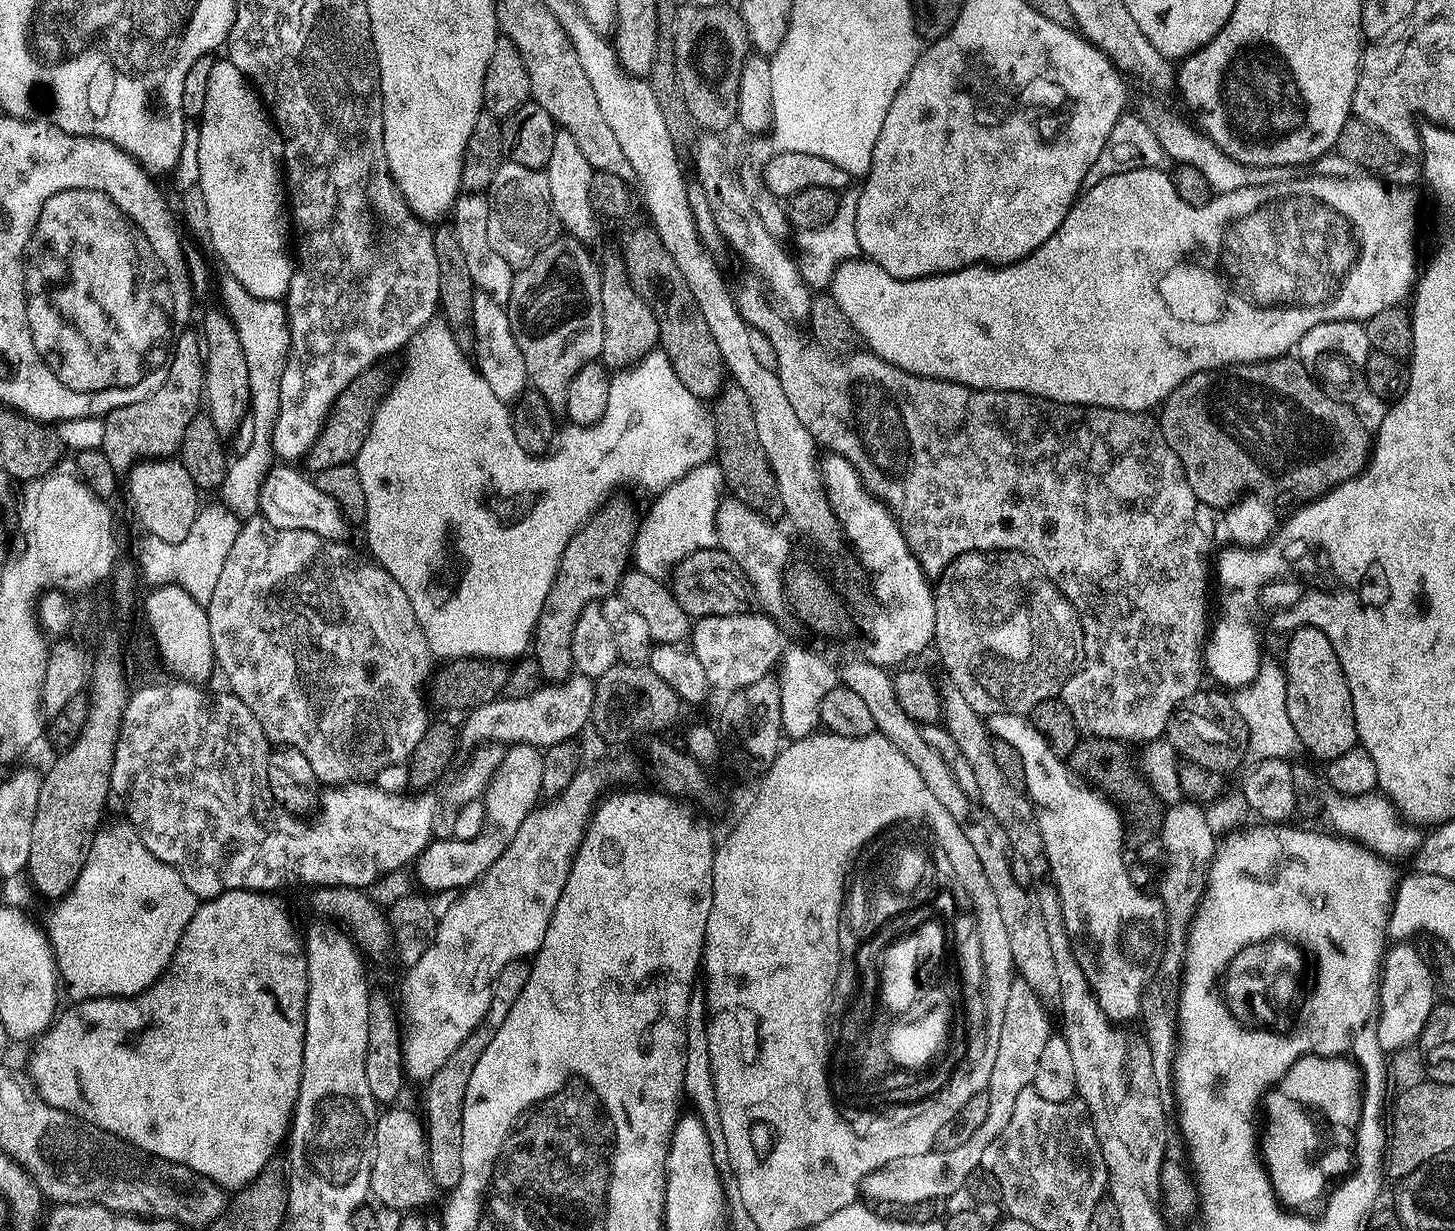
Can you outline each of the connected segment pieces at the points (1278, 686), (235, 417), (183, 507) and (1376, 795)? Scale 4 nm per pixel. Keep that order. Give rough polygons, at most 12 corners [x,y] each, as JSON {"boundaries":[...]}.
{"boundaries":[[[1279,663],[1232,696],[1253,761],[1288,760],[1300,739]],[[223,311],[202,331],[206,413],[231,433],[250,406],[246,358]],[[179,459],[137,461],[128,504],[147,535],[190,534],[200,490]],[[1376,790],[1329,795],[1333,833],[1388,862],[1415,857],[1425,833]]]}

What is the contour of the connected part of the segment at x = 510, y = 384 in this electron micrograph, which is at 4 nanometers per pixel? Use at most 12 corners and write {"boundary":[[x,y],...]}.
{"boundary":[[474,298],[476,369],[494,398],[529,387],[507,307]]}

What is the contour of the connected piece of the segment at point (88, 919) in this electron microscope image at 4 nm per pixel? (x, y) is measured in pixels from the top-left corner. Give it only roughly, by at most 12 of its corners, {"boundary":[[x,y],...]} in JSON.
{"boundary":[[135,828],[97,832],[46,936],[69,1001],[141,996],[198,907]]}

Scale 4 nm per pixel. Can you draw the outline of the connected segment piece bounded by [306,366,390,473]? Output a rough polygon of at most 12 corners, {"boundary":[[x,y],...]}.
{"boundary":[[362,370],[338,394],[306,457],[313,473],[352,464],[390,389]]}

